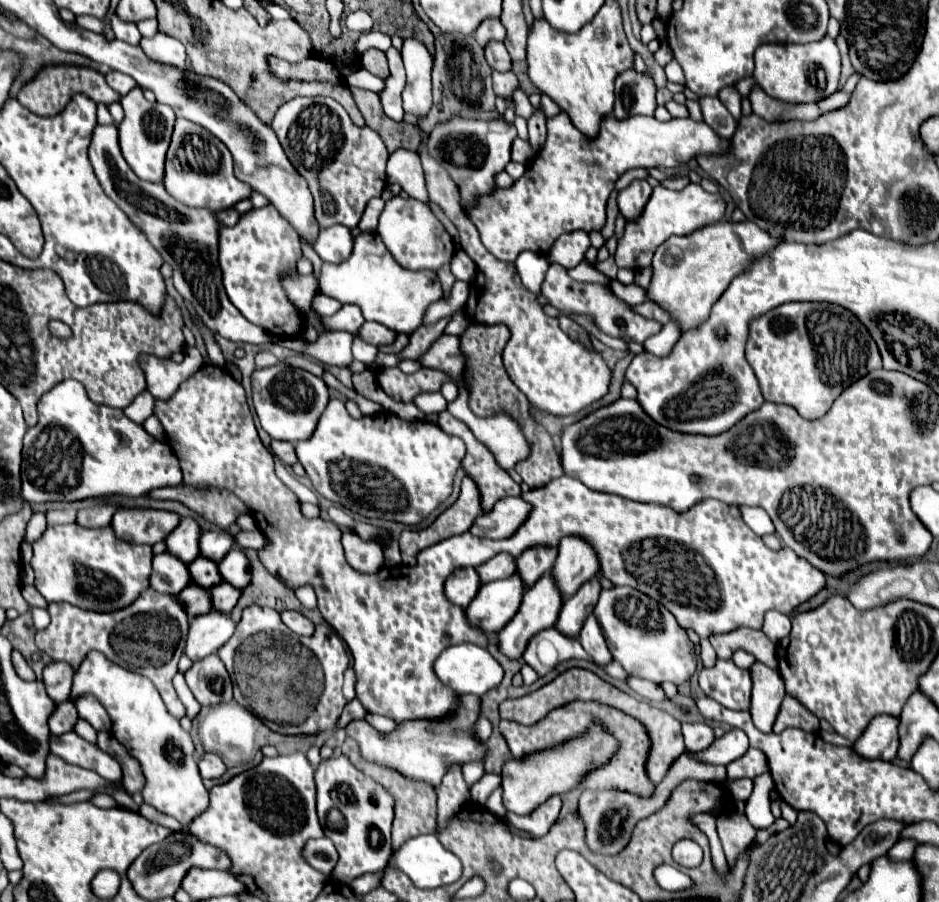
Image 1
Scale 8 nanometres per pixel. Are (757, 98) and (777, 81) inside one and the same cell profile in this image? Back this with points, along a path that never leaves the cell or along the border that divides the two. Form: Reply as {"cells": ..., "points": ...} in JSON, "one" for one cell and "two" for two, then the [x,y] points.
{"cells":"two","points":[[755,83],[758,83],[759,87],[762,87],[762,90],[768,96],[787,103],[817,103]]}

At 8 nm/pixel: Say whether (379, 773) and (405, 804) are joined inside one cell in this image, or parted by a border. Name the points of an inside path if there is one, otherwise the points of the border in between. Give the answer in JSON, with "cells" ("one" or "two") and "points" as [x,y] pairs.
{"cells":"one","points":[[395,786]]}

